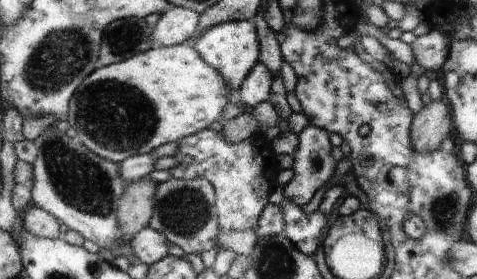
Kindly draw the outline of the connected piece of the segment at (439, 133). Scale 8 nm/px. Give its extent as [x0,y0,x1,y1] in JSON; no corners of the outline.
[410,101,454,154]

